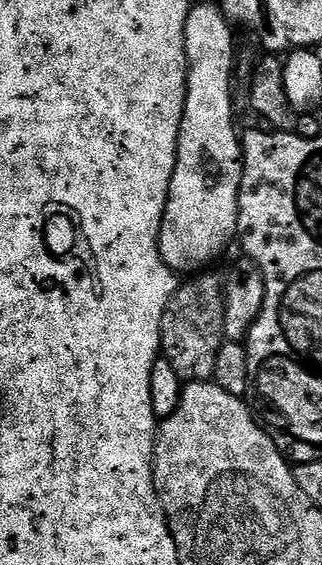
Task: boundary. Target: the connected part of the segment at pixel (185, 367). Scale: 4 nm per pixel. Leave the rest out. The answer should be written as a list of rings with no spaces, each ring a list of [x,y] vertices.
[[[198,274],[179,287],[162,319],[161,355],[182,382],[206,382],[216,370],[216,358],[224,343],[224,284],[221,279]]]

